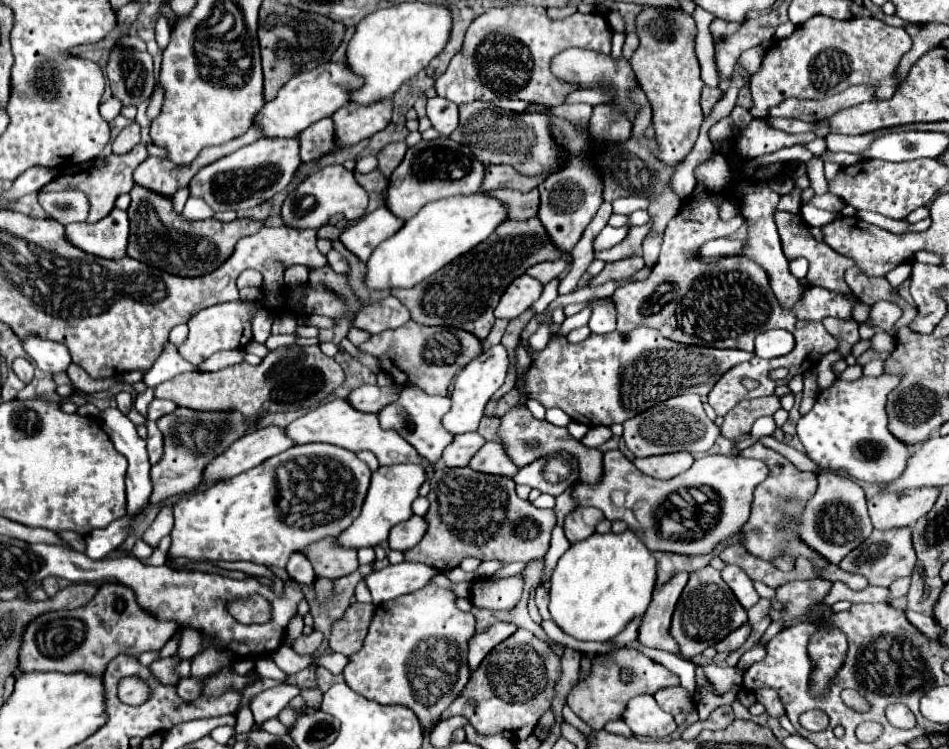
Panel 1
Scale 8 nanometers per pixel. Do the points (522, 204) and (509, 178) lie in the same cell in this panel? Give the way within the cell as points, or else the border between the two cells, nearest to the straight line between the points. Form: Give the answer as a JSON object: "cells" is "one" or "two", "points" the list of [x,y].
{"cells":"two","points":[[485,193],[489,193],[494,189],[508,188],[526,194],[529,193],[532,189],[537,188]]}

